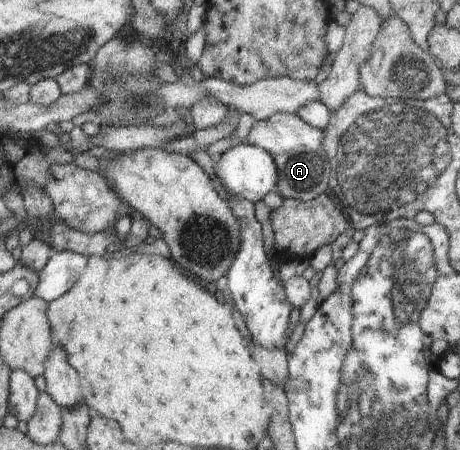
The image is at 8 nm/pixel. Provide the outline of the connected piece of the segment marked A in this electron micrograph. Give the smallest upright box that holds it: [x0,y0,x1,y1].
[246,113,331,201]

